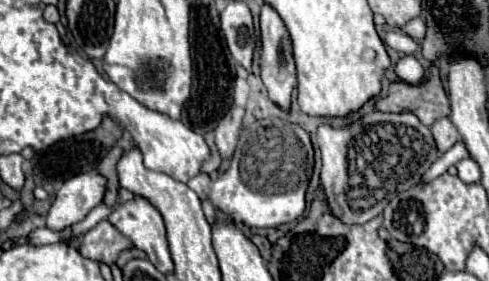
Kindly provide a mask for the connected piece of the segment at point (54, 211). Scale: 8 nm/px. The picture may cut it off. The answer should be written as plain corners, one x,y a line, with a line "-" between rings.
96,170
78,174
62,184
56,192
56,200
46,216
46,224
52,230
62,230
86,218
86,214
102,204
102,194
106,192
106,178

